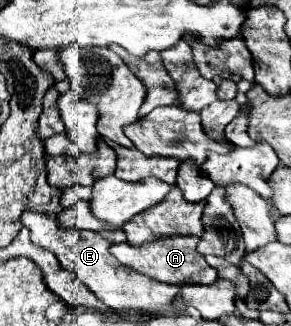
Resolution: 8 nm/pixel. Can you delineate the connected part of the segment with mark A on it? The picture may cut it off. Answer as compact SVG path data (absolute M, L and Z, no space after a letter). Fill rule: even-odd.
M164 237L162 241L152 241L150 245L140 245L134 247L130 243L118 243L110 247L110 253L114 253L114 257L142 273L148 277L154 277L156 281L164 281L164 283L172 283L172 285L186 285L186 283L214 283L214 279L218 279L216 269L210 267L206 263L205 257L202 257L196 250L200 241L199 237Z

